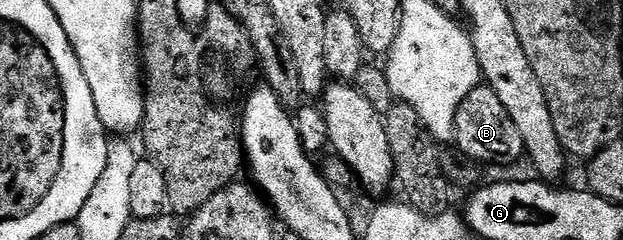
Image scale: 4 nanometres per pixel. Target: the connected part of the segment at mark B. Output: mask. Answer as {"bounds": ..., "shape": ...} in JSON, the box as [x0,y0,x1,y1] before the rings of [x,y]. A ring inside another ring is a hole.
{"bounds":[454,84,525,166],"shape":[[[486,84],[475,86],[470,96],[462,100],[454,120],[454,146],[459,153],[470,156],[476,162],[489,162],[492,166],[508,166],[525,157],[522,135],[514,120],[510,120],[510,112],[502,108],[502,100],[498,100]]]}

